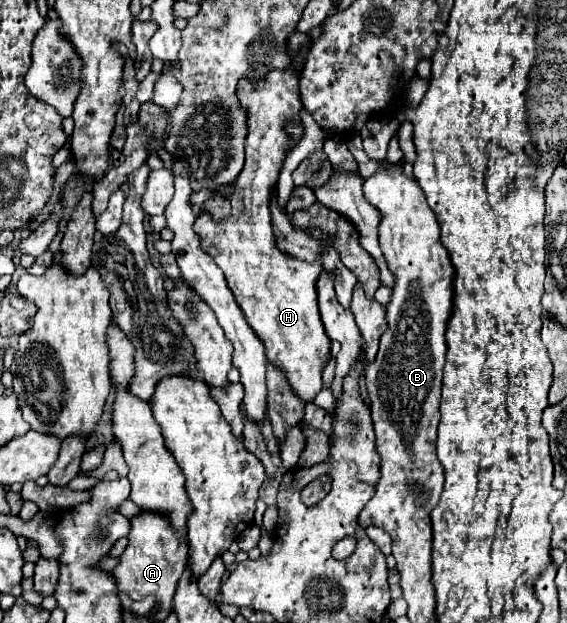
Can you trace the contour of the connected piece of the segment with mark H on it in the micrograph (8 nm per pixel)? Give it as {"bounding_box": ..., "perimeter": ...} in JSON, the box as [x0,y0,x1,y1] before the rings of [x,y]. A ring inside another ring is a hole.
{"bounding_box":[195,69,331,403],"perimeter":[[[285,69],[285,71],[269,71],[261,83],[251,85],[249,81],[239,83],[239,101],[241,107],[247,111],[247,137],[245,137],[245,167],[239,173],[235,181],[235,193],[229,197],[231,203],[237,201],[237,195],[241,201],[231,211],[231,217],[225,221],[215,221],[209,217],[209,213],[201,213],[195,221],[195,231],[199,233],[203,241],[203,249],[213,253],[215,265],[223,271],[227,287],[231,289],[237,305],[241,307],[247,323],[251,329],[257,333],[257,337],[265,345],[265,355],[267,361],[273,363],[277,369],[281,369],[289,381],[291,391],[303,401],[309,403],[315,399],[315,395],[323,389],[323,369],[331,361],[331,339],[327,337],[319,309],[315,305],[315,277],[323,273],[319,269],[319,261],[305,263],[301,259],[283,255],[275,243],[273,237],[273,225],[271,225],[271,211],[269,211],[269,199],[271,199],[271,189],[279,179],[279,171],[283,167],[287,151],[293,147],[291,139],[285,133],[285,125],[291,119],[299,119],[299,111],[303,109],[299,101],[299,77],[301,73],[295,73],[295,69]]]}

